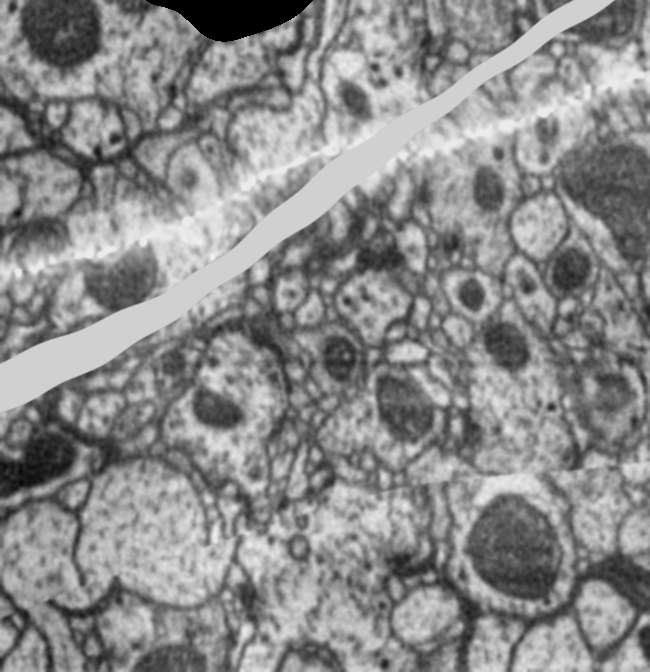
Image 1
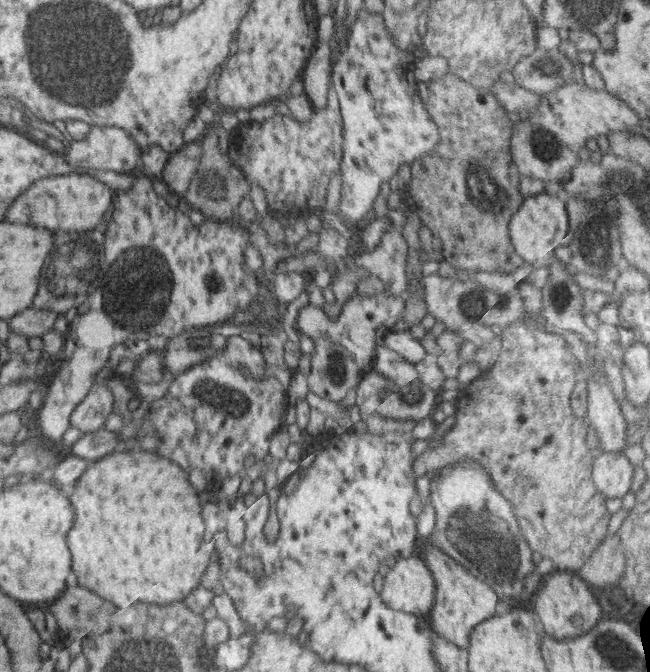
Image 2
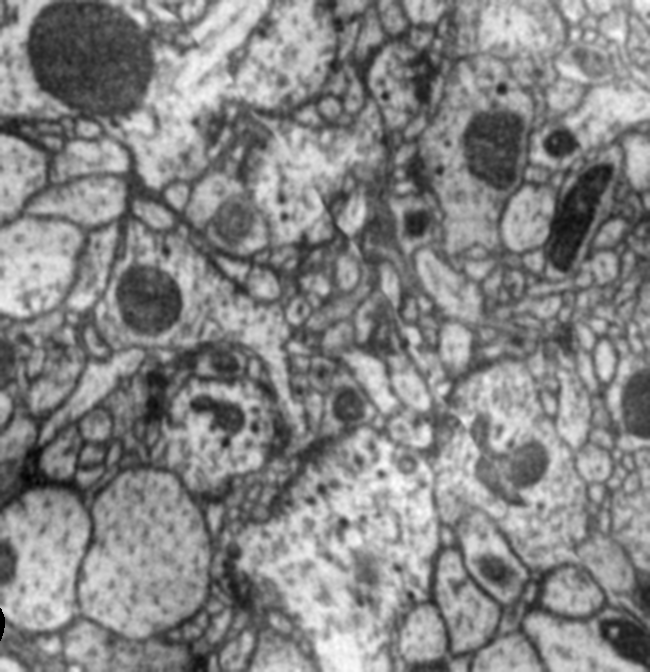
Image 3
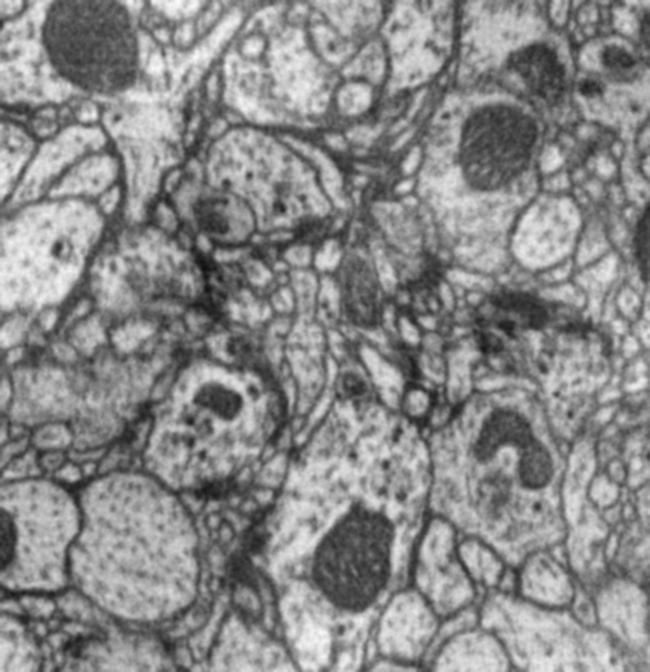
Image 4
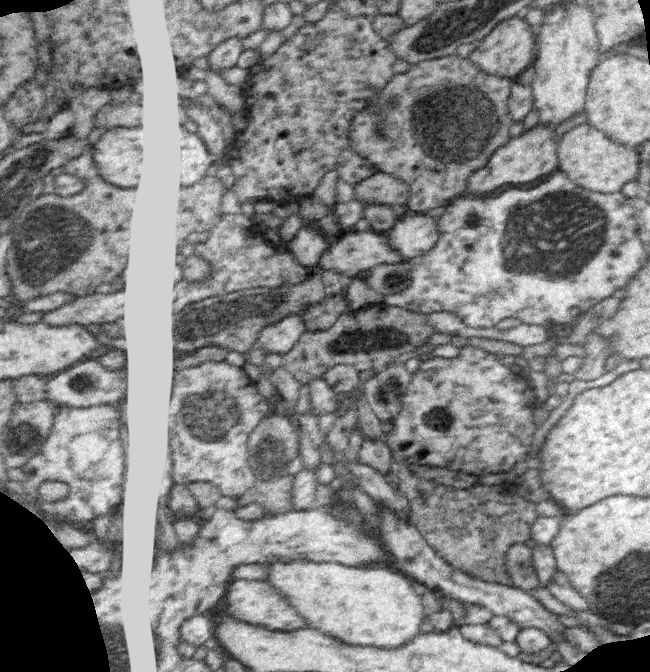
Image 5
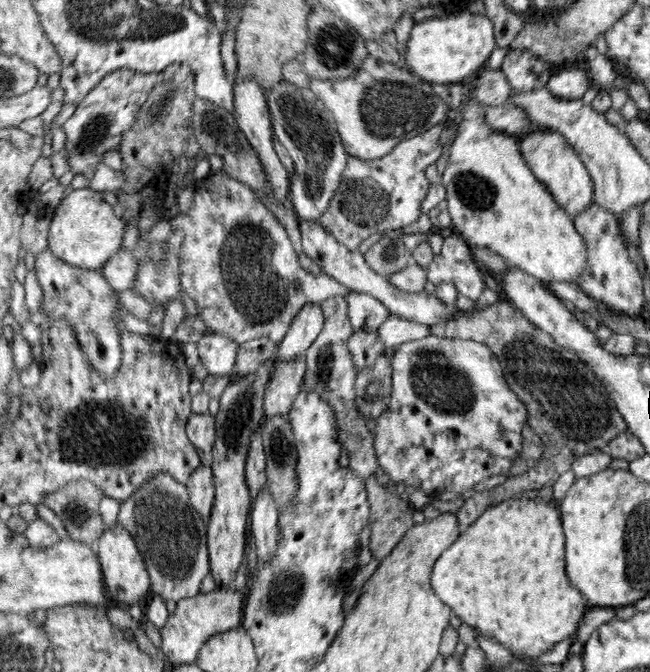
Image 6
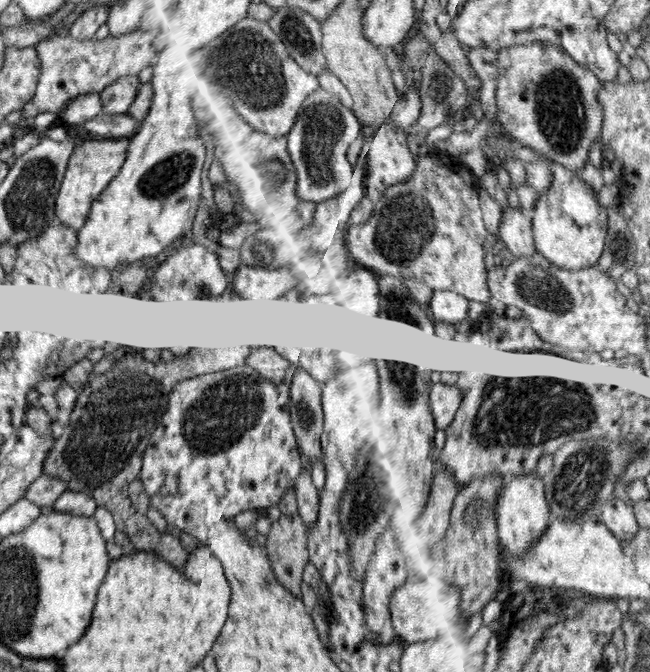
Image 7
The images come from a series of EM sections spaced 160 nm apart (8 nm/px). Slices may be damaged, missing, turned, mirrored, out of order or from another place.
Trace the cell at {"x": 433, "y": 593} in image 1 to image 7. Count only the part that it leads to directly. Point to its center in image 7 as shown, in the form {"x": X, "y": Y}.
{"x": 440, "y": 665}

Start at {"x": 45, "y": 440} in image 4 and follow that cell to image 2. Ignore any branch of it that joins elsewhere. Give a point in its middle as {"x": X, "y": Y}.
{"x": 93, "y": 411}

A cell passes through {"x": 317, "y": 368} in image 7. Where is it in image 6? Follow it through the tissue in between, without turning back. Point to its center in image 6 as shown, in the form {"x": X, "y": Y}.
{"x": 364, "y": 348}

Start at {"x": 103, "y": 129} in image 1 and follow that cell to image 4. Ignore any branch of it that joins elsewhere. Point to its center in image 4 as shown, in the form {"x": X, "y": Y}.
{"x": 55, "y": 156}

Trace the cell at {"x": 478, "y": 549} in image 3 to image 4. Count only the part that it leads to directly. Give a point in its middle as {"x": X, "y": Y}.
{"x": 483, "y": 565}

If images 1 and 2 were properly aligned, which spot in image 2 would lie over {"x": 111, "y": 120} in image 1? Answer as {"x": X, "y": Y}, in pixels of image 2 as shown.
{"x": 134, "y": 134}

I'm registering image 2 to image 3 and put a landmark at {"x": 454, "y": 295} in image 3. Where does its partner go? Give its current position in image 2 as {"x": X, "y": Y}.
{"x": 464, "y": 319}

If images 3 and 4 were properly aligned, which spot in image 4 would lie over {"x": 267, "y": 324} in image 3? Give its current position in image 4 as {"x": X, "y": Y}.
{"x": 261, "y": 300}

